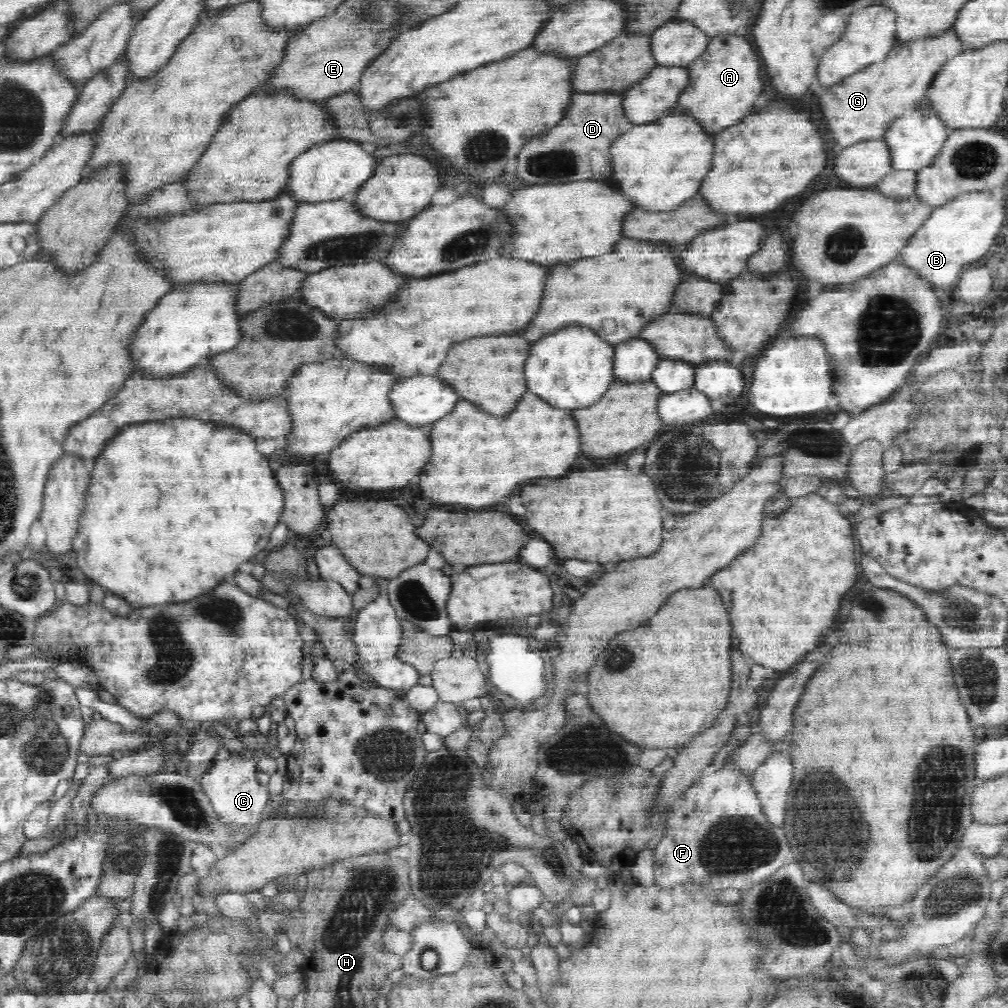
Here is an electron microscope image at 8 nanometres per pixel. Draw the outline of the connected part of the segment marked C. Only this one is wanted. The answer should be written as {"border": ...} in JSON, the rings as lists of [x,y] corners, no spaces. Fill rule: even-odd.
{"border":[[[248,759],[213,760],[208,771],[198,780],[212,801],[215,810],[226,822],[233,824],[258,824],[273,805],[269,791],[256,780],[256,763]]]}

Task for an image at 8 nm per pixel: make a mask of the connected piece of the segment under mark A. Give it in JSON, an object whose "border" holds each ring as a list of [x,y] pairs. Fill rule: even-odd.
{"border":[[[722,32],[709,41],[703,54],[686,67],[686,86],[675,101],[674,114],[686,115],[708,136],[738,124],[754,108],[753,102],[762,93],[759,65],[750,44],[743,36]]]}

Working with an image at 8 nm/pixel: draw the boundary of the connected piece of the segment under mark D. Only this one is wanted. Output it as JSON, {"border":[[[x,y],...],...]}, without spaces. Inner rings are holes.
{"border":[[[572,92],[570,100],[567,101],[566,104],[566,112],[564,112],[564,118],[562,120],[558,120],[558,124],[554,124],[554,128],[550,128],[550,130],[546,130],[546,132],[542,132],[542,134],[538,134],[538,136],[534,136],[528,144],[524,145],[524,148],[520,150],[520,154],[518,154],[518,168],[516,168],[516,176],[520,178],[520,180],[524,180],[526,184],[568,184],[568,182],[574,182],[574,180],[592,180],[592,176],[596,176],[598,181],[606,181],[600,180],[600,176],[602,178],[608,178],[607,174],[610,173],[611,168],[611,160],[610,155],[608,154],[608,146],[610,146],[610,142],[614,140],[617,136],[620,136],[623,132],[626,132],[624,128],[630,128],[633,125],[624,115],[622,114],[622,103],[619,102],[620,96],[616,96],[616,93],[605,92],[605,93],[576,93]]]}

